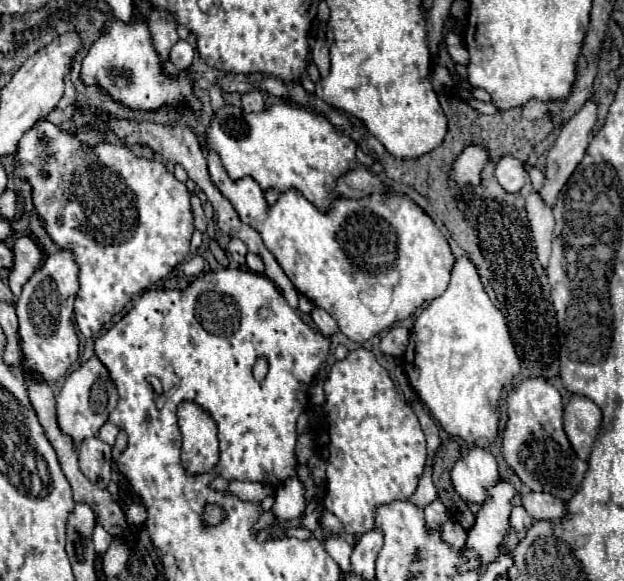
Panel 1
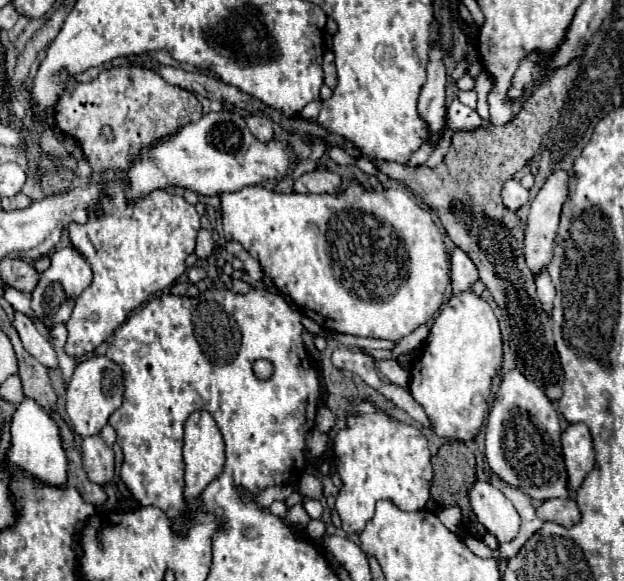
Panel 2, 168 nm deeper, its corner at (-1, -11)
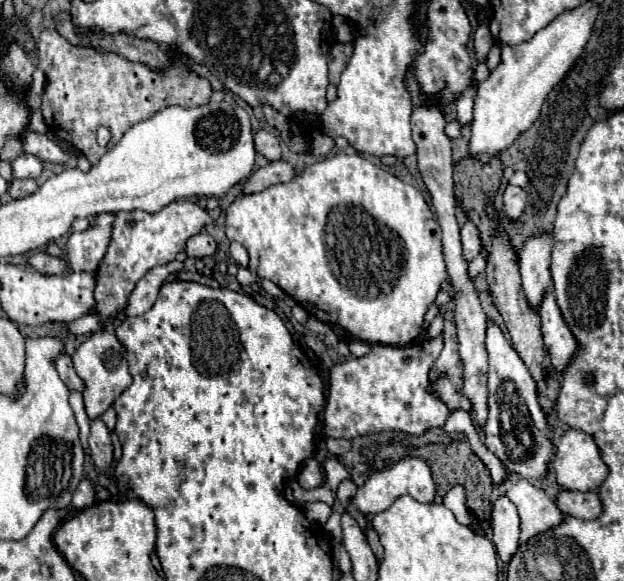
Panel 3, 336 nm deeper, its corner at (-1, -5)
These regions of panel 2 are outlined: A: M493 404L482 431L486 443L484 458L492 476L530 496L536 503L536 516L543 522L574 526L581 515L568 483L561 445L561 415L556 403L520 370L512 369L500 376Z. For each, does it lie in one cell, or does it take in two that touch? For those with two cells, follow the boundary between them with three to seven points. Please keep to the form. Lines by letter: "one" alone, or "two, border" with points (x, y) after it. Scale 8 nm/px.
A: two, border (571, 497), (552, 497), (535, 502)

